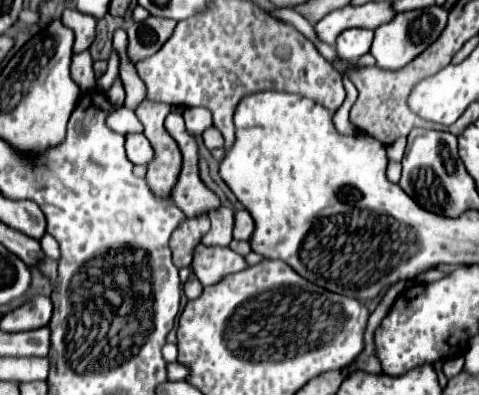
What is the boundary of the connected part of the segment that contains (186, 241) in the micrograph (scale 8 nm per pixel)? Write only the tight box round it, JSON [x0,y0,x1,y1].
[170,213,210,267]

